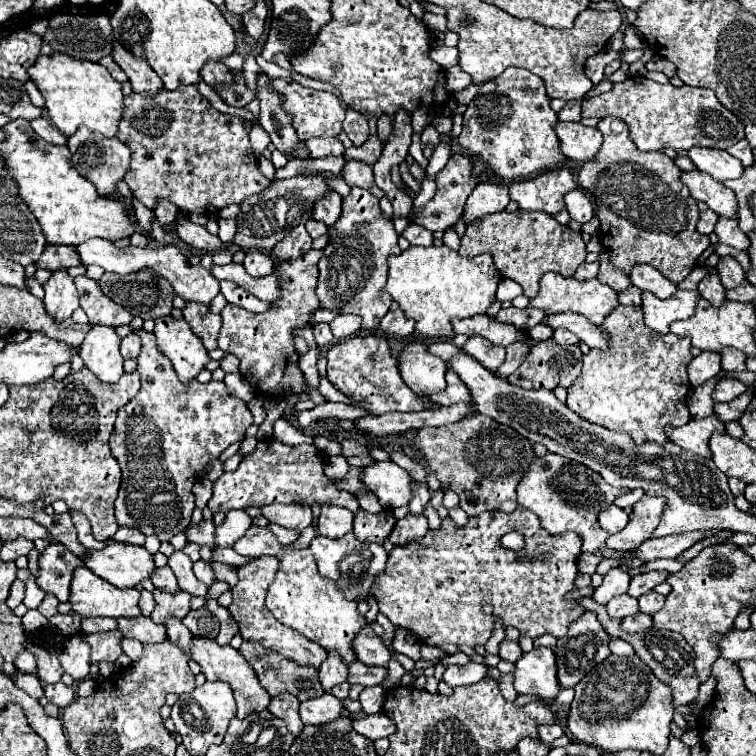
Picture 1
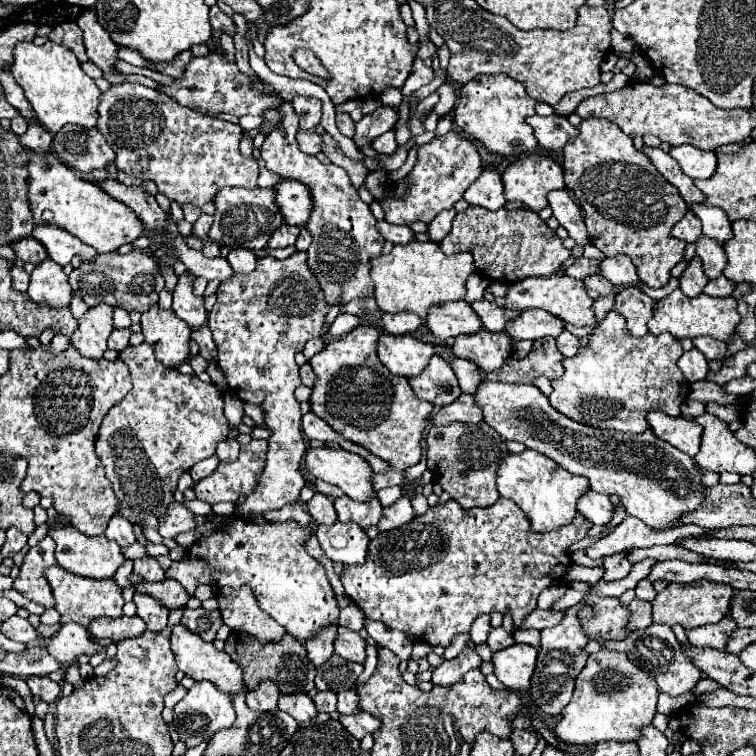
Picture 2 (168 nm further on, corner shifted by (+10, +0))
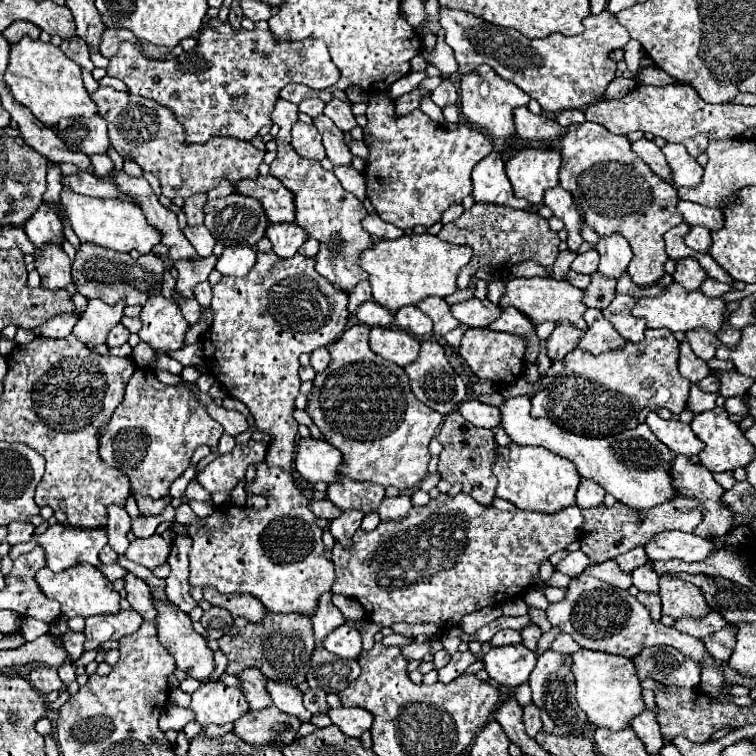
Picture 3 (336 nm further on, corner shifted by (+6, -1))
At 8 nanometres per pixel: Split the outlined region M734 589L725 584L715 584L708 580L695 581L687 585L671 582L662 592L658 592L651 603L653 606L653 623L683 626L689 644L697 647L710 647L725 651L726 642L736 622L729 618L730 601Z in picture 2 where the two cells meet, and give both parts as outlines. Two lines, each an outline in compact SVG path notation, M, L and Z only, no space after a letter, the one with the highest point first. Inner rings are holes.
M708 580L695 581L687 585L671 582L662 592L658 592L651 603L653 606L653 623L672 626L679 624L685 630L716 624L729 615L730 601L734 589L725 584L715 584Z
M729 615L722 618L716 624L705 624L689 630L685 630L689 644L697 647L710 647L715 650L725 651L726 642L732 631L737 628Z

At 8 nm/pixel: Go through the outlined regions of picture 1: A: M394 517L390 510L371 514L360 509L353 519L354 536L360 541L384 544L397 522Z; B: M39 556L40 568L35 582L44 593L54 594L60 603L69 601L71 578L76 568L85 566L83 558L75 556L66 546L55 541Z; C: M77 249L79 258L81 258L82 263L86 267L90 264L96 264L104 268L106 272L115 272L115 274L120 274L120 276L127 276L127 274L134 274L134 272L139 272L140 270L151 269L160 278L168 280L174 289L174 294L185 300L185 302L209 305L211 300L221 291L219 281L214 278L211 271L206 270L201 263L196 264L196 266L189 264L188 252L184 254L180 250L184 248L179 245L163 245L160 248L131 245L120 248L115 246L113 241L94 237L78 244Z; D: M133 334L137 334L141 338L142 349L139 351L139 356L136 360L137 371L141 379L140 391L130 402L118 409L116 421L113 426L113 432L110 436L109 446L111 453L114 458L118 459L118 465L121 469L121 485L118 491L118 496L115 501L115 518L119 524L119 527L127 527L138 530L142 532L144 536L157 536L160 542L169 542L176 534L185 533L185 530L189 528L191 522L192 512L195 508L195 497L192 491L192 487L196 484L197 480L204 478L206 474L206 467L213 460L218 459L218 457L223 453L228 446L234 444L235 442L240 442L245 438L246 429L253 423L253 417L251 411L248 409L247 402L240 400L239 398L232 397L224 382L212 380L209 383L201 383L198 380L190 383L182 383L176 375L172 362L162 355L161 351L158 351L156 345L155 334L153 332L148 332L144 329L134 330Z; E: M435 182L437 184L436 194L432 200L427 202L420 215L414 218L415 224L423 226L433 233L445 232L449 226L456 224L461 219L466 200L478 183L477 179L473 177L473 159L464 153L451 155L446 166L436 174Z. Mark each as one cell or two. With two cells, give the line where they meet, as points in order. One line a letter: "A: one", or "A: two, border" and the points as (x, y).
A: one
B: one
C: one
D: one
E: one

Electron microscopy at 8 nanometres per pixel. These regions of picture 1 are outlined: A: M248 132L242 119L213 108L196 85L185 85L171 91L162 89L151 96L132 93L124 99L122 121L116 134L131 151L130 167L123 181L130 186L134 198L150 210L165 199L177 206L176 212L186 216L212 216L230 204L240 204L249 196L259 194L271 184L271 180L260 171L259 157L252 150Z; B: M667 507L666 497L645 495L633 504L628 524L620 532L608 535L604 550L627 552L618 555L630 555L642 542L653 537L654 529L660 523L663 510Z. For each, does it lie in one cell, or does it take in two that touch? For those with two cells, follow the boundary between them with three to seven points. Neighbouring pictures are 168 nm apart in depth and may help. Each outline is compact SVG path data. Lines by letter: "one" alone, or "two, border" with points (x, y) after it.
A: one
B: one

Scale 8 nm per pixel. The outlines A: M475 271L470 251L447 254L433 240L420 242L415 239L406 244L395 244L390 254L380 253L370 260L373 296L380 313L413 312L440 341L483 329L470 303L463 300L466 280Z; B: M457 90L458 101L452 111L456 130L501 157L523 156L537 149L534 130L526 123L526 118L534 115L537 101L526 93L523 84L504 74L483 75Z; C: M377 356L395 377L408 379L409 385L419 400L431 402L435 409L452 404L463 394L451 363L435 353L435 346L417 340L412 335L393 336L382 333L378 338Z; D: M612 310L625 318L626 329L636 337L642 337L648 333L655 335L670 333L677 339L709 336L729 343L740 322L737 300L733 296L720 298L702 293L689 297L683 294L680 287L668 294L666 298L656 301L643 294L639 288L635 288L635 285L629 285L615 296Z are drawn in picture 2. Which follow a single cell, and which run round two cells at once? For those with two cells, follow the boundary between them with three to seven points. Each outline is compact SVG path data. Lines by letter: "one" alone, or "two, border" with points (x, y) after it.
A: two, border (462, 299), (434, 304), (427, 311), (424, 321)
B: one
C: two, border (435, 353), (421, 371), (408, 379)
D: two, border (657, 301), (653, 314), (646, 323), (649, 332)

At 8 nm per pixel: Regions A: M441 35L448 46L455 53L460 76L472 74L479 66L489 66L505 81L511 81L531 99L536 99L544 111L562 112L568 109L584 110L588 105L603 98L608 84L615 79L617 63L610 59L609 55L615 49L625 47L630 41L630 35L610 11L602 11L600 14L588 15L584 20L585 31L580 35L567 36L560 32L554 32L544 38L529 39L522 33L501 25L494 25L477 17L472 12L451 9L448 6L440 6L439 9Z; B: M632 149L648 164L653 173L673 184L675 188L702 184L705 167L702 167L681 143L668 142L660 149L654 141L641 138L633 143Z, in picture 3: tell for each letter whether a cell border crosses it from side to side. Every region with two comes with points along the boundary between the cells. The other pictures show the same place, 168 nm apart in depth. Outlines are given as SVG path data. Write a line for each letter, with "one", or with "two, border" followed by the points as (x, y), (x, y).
A: one
B: two, border (661, 148), (671, 168), (673, 183)

